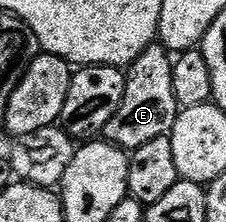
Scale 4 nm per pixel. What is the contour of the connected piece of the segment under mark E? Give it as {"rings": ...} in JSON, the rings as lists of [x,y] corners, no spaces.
{"rings":[[[153,44],[137,56],[131,65],[126,67],[127,83],[125,96],[121,100],[121,108],[105,124],[101,132],[106,141],[112,142],[122,150],[133,151],[141,148],[141,144],[149,144],[149,140],[166,138],[171,133],[175,118],[181,107],[177,104],[177,96],[173,96],[172,55],[161,44]]]}

